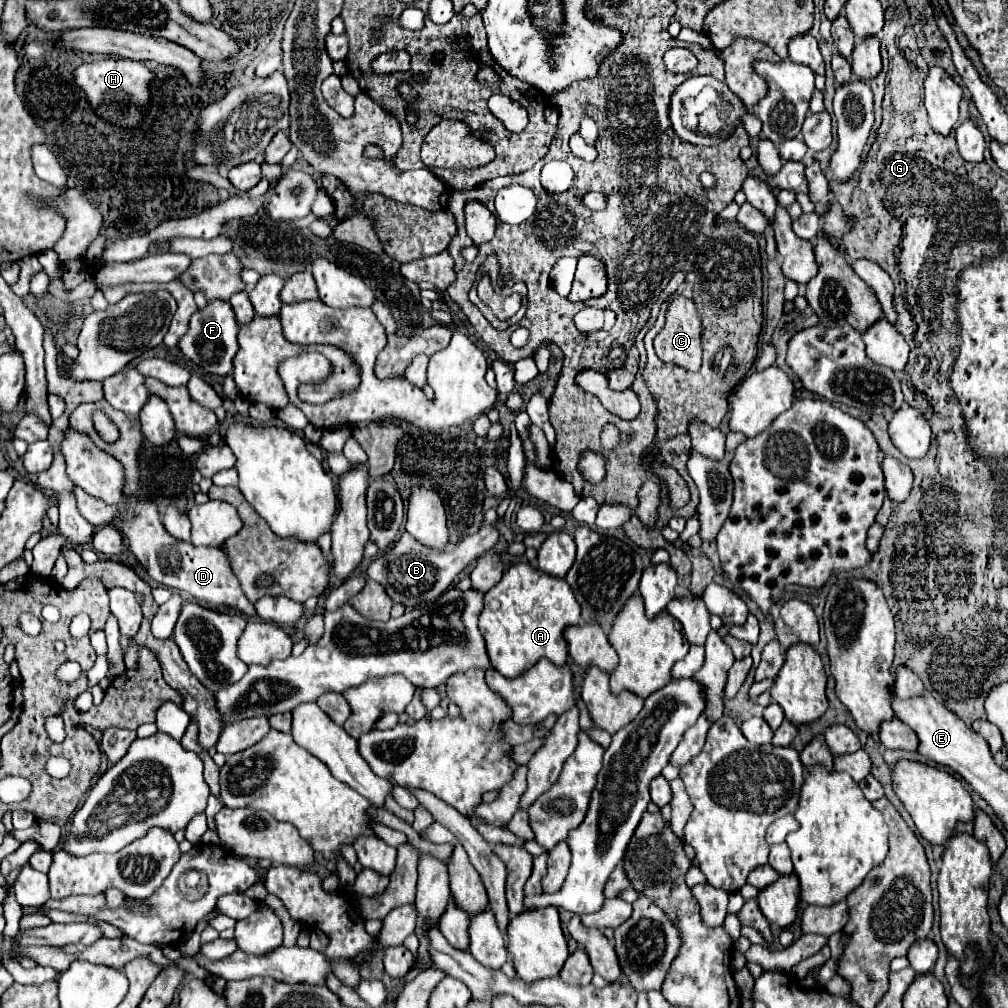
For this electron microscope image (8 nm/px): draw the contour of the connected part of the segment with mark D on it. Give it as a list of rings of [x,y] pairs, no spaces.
[[[100,401],[100,403],[84,403],[78,405],[72,413],[70,413],[70,429],[92,437],[98,437],[92,425],[92,411],[94,409],[104,409],[112,421],[118,425],[120,429],[120,439],[116,443],[112,443],[110,447],[106,447],[106,443],[100,439],[100,449],[110,451],[110,455],[114,459],[118,459],[124,465],[124,487],[122,487],[122,495],[124,495],[124,509],[120,509],[118,505],[108,505],[102,499],[96,499],[92,495],[88,495],[86,491],[82,491],[80,487],[74,487],[74,497],[78,503],[78,511],[80,515],[94,527],[98,525],[114,525],[116,529],[120,529],[124,533],[124,537],[130,543],[132,553],[138,557],[138,563],[146,569],[146,573],[150,575],[152,581],[170,587],[170,589],[178,589],[178,591],[186,591],[192,597],[196,597],[200,603],[206,603],[212,609],[238,609],[240,613],[248,615],[248,617],[256,617],[254,605],[246,599],[246,595],[242,593],[240,581],[236,579],[236,575],[232,573],[230,567],[230,559],[226,557],[224,551],[220,549],[210,549],[210,547],[194,547],[188,541],[180,541],[174,539],[162,525],[160,515],[158,515],[158,505],[150,503],[142,497],[142,485],[140,485],[140,465],[138,465],[138,455],[142,447],[143,435],[141,433],[139,421],[134,421],[124,417],[120,411],[116,411],[114,407],[110,407],[110,403]]]

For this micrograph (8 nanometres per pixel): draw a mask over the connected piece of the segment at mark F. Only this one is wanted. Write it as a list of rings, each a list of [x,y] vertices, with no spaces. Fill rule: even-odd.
[[[208,301],[208,305],[204,309],[198,309],[188,323],[188,331],[180,337],[178,341],[178,349],[196,365],[204,367],[208,373],[226,377],[232,371],[232,359],[238,351],[238,343],[236,343],[236,333],[238,333],[238,321],[236,315],[230,307],[228,301]]]

